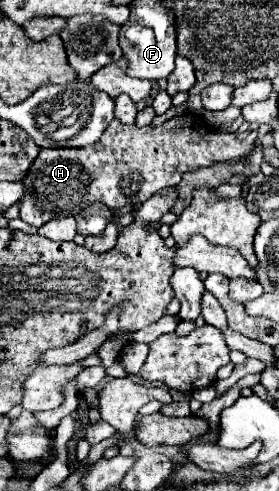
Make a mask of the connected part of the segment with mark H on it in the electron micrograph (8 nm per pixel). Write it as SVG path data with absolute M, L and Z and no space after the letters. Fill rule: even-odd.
M114 118L98 142L86 148L42 148L38 158L32 162L28 174L24 176L24 196L20 204L20 218L32 226L42 226L54 218L68 218L76 216L80 210L94 202L106 204L110 210L128 206L128 204L142 204L152 194L166 186L180 184L182 174L190 170L198 170L204 166L212 166L214 162L236 162L242 160L254 146L256 132L250 132L246 140L238 140L236 134L218 134L206 130L198 120L192 120L192 126L184 124L182 118L172 118L162 126L136 126L136 124L122 124Z

